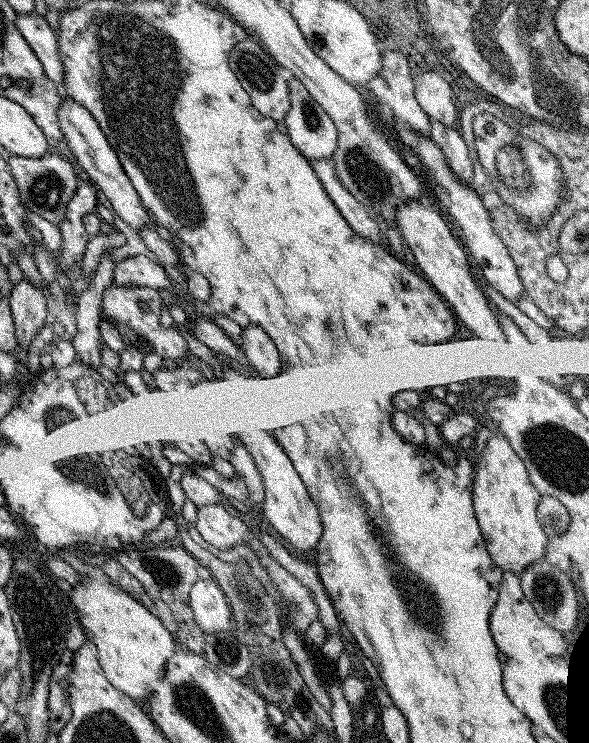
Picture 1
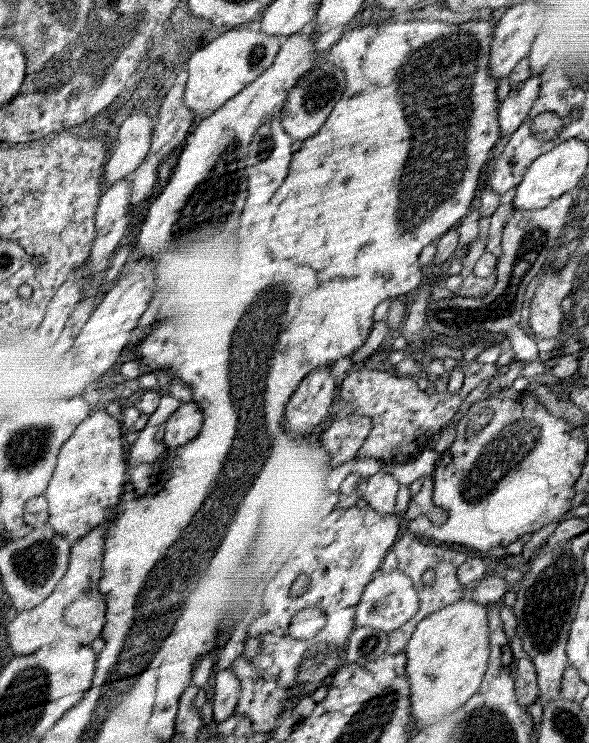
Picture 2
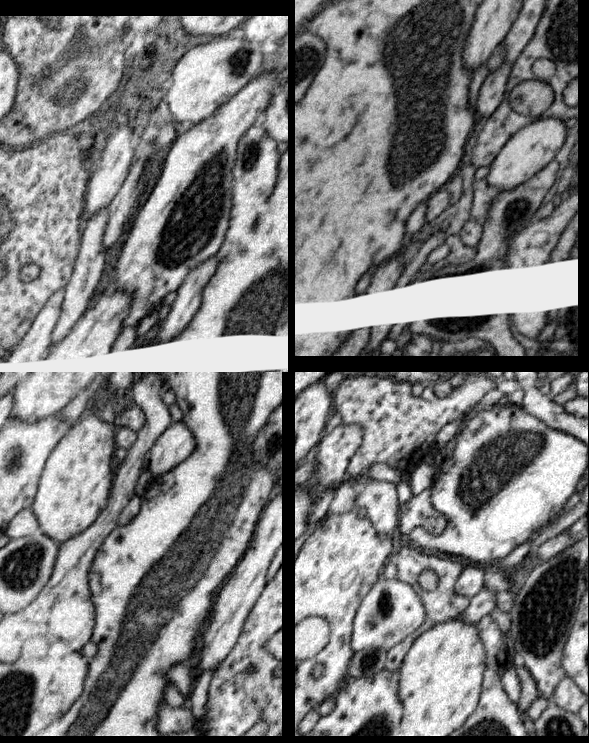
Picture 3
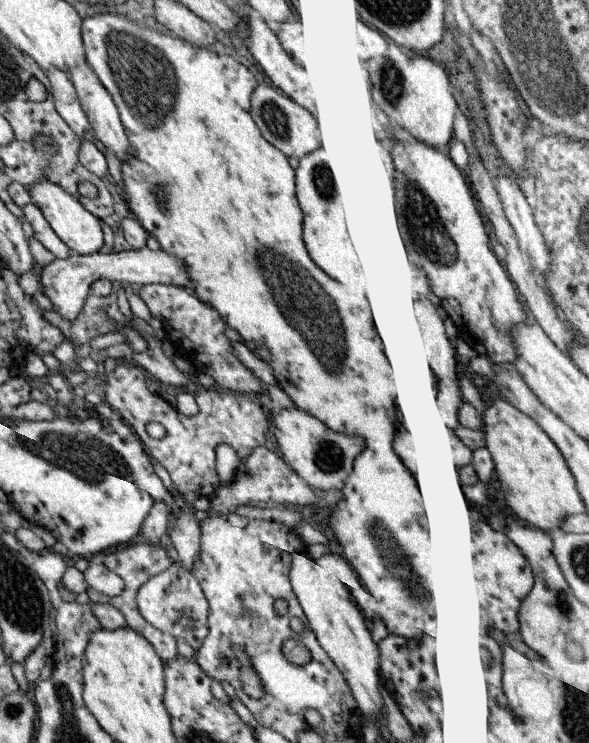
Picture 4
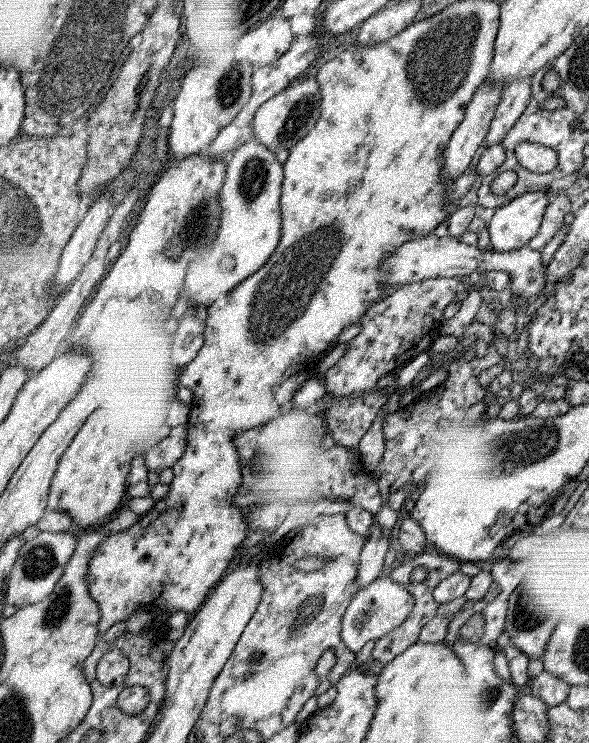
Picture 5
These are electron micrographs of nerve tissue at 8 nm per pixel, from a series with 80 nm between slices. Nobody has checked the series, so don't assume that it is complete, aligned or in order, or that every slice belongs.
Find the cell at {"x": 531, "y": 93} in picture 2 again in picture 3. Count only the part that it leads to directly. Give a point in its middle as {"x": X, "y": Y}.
{"x": 492, "y": 92}

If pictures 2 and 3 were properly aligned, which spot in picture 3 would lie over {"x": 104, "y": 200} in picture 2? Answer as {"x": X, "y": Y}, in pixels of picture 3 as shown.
{"x": 96, "y": 206}

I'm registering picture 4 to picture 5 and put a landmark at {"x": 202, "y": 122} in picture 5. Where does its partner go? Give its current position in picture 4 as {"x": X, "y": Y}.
{"x": 423, "y": 125}

